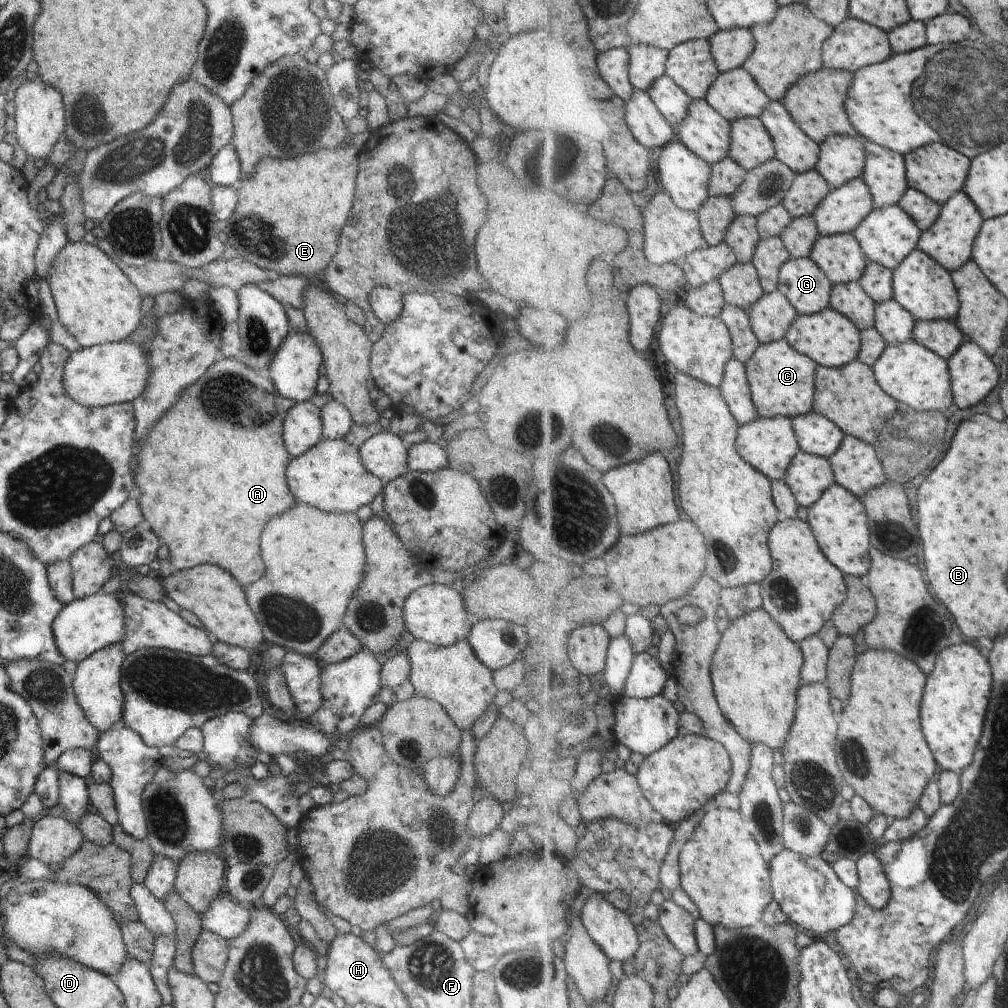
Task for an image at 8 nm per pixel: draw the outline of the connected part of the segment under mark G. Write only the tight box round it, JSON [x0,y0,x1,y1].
[779,257,834,315]

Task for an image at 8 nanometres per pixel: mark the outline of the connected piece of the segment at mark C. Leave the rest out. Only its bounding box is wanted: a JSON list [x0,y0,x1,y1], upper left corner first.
[747,338,819,418]

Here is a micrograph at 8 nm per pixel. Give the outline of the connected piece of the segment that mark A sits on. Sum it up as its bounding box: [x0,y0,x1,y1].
[133,356,298,588]

